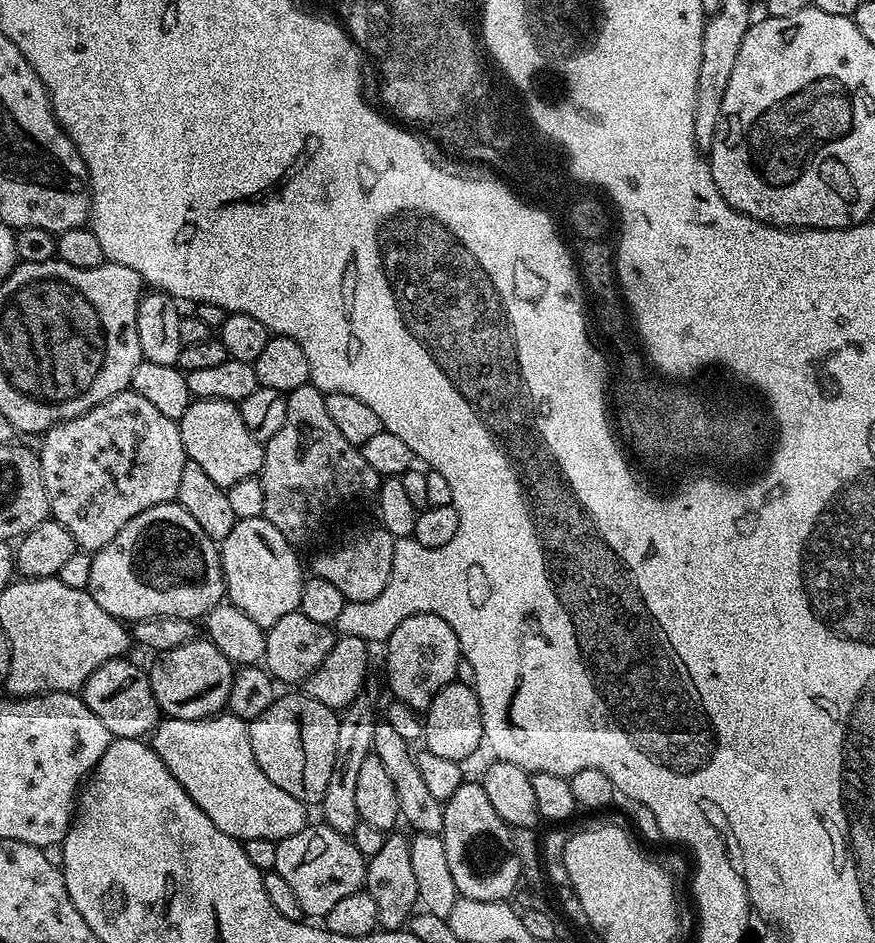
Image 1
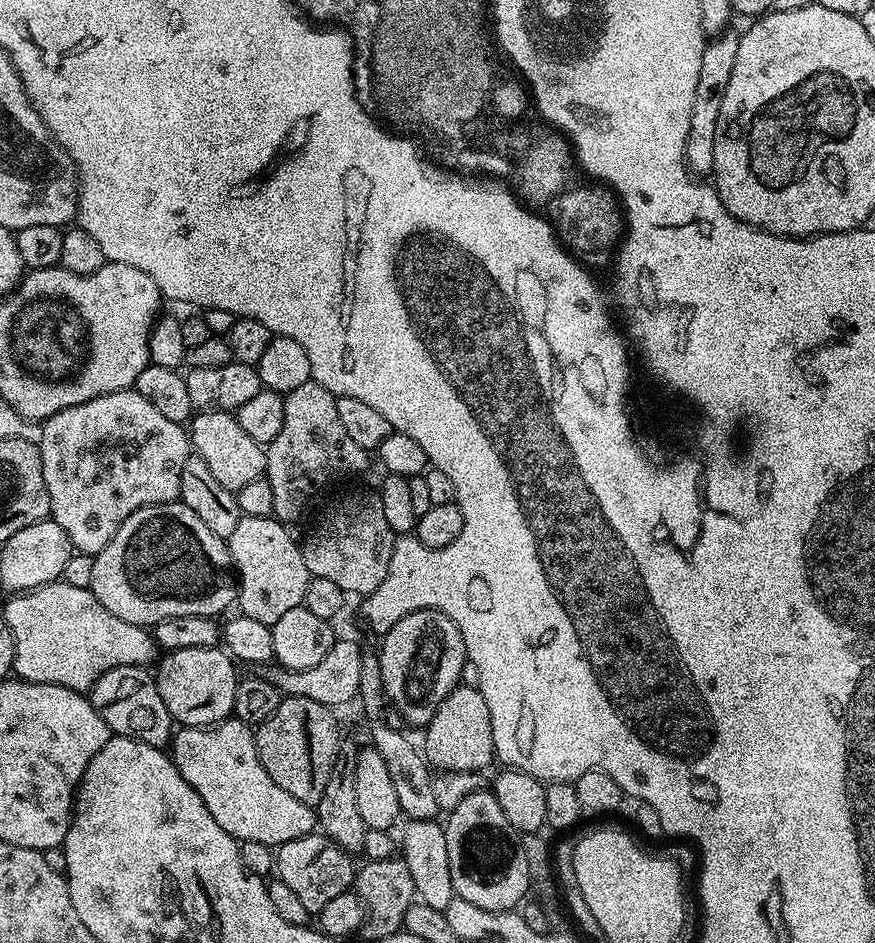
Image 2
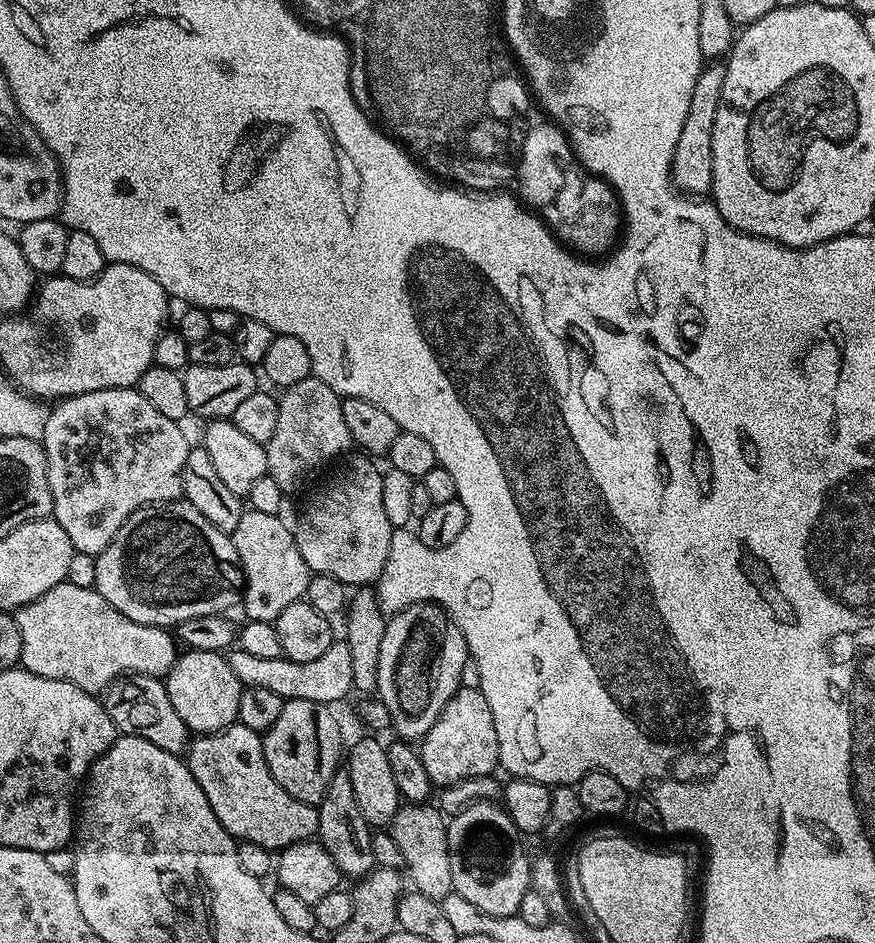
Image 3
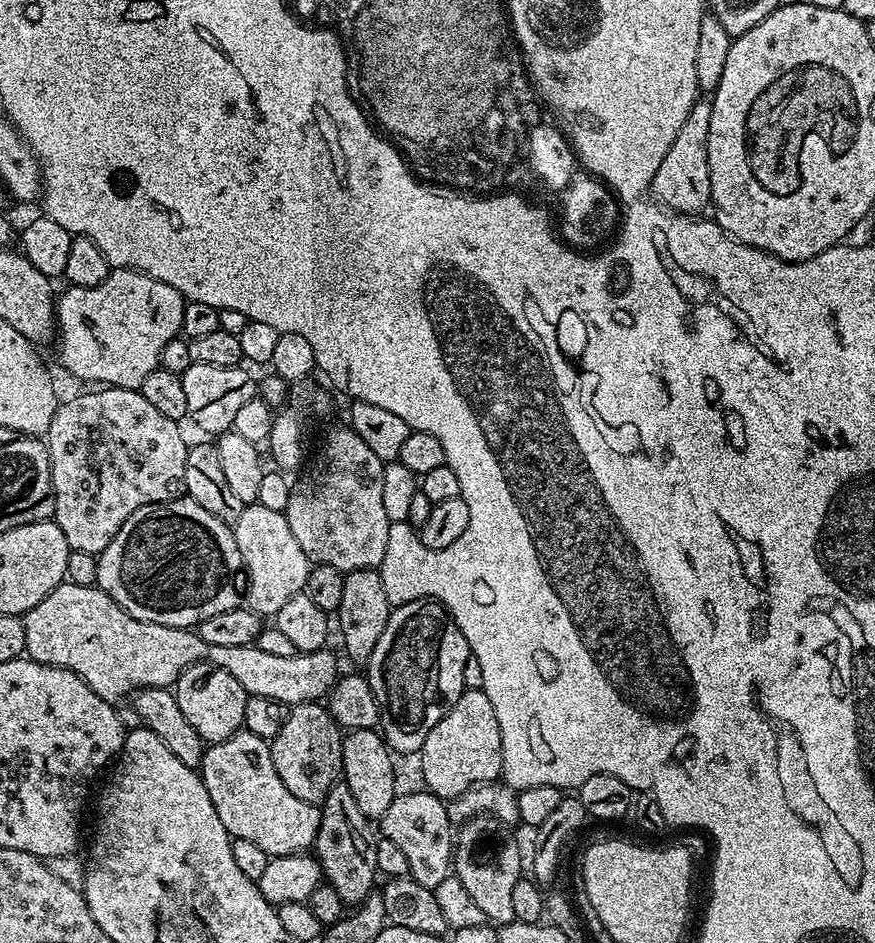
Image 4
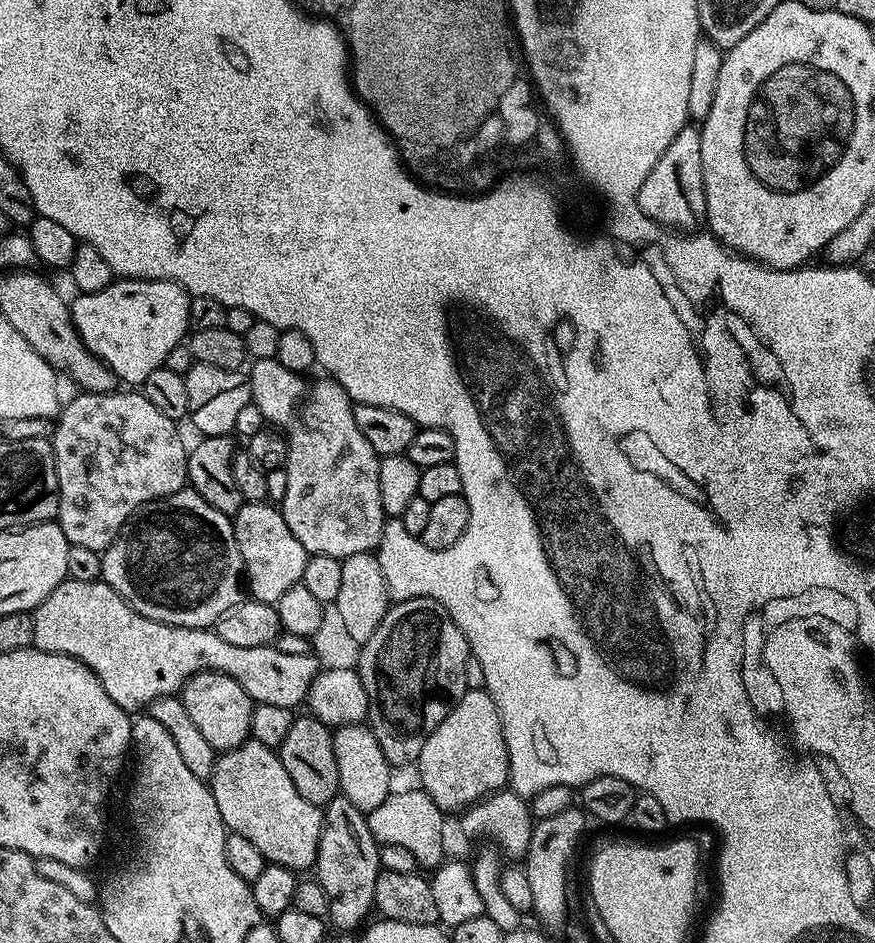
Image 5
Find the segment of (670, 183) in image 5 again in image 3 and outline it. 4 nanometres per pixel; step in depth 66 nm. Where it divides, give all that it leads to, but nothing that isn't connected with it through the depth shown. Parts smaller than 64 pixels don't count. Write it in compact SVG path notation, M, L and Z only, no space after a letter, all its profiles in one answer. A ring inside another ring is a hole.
M712 62L701 67L694 82L694 94L690 94L690 110L686 122L682 122L682 134L674 148L672 159L672 183L679 191L700 198L711 193L714 174L714 118L718 118L718 106L722 106L722 86L726 78L723 63Z

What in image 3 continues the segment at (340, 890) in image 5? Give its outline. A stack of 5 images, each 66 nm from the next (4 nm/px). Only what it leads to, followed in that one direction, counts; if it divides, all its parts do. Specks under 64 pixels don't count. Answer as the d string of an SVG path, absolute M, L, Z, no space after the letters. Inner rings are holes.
M347 770L336 771L318 805L318 843L333 859L341 877L359 878L373 868L372 833L373 829L366 822L366 818L362 818L362 810L358 810L358 798L354 798L354 785L350 783L350 774Z

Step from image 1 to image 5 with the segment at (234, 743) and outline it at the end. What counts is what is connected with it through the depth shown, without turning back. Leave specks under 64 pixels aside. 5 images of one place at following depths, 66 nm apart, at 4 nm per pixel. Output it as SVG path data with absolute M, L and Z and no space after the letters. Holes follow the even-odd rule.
M249 738L238 747L219 753L210 787L225 829L254 842L269 865L279 864L291 870L311 869L315 865L323 811L294 790L286 766L282 766L273 749Z

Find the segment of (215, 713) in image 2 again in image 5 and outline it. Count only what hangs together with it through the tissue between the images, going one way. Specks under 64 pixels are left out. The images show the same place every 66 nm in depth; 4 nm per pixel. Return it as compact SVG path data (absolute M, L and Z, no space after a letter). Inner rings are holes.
M224 672L194 674L184 683L182 699L186 714L190 714L194 726L198 726L200 733L206 737L206 742L210 742L217 753L228 752L251 737L250 722L254 702L248 697L246 690L242 690L242 686L238 686L238 682L234 682L234 678Z

